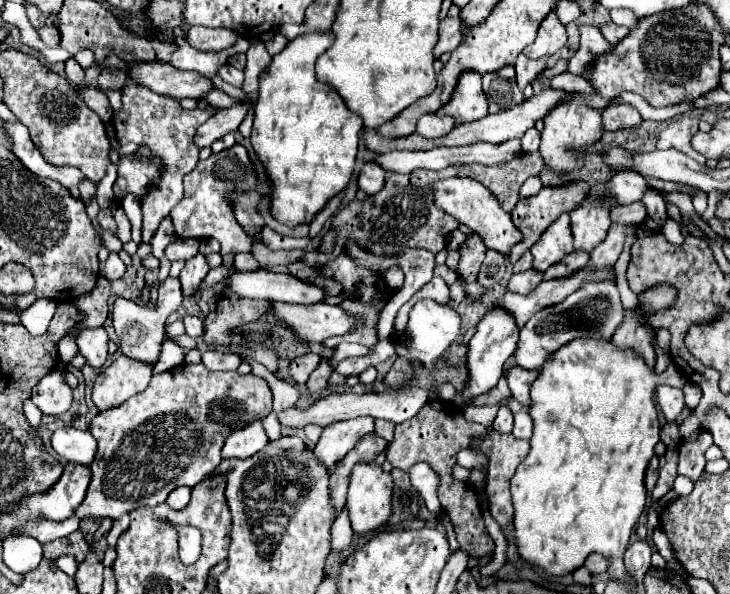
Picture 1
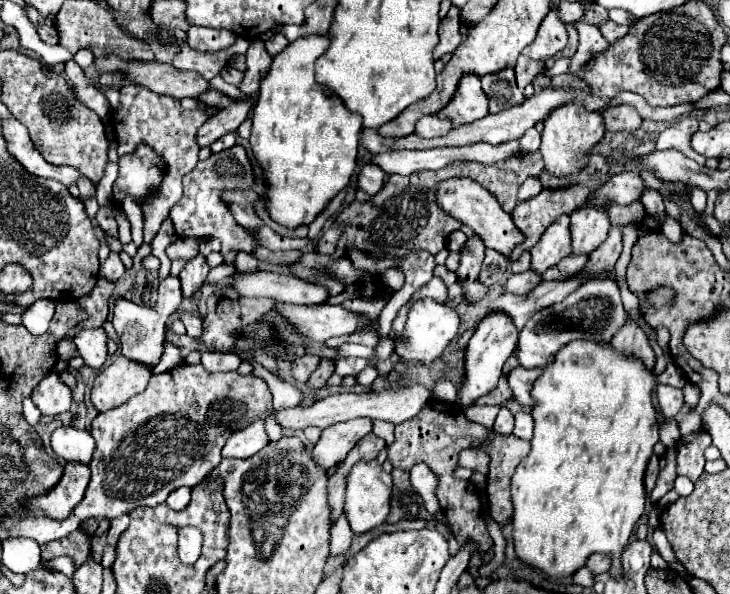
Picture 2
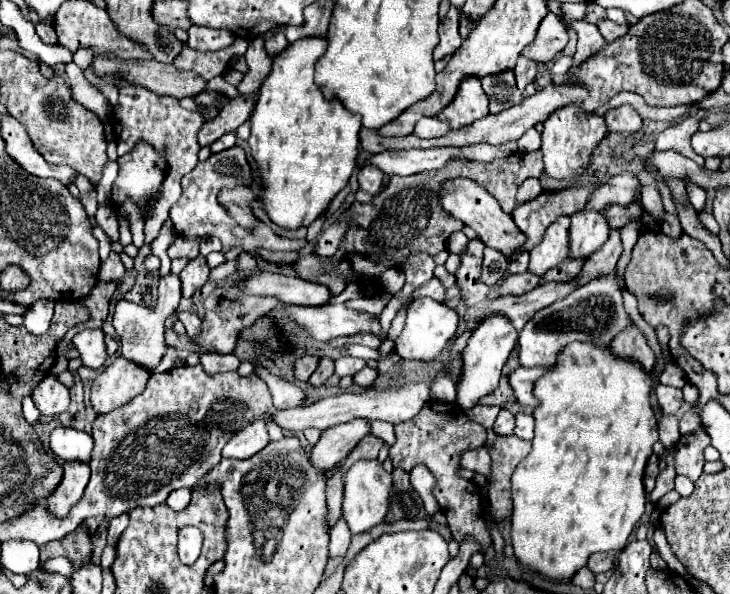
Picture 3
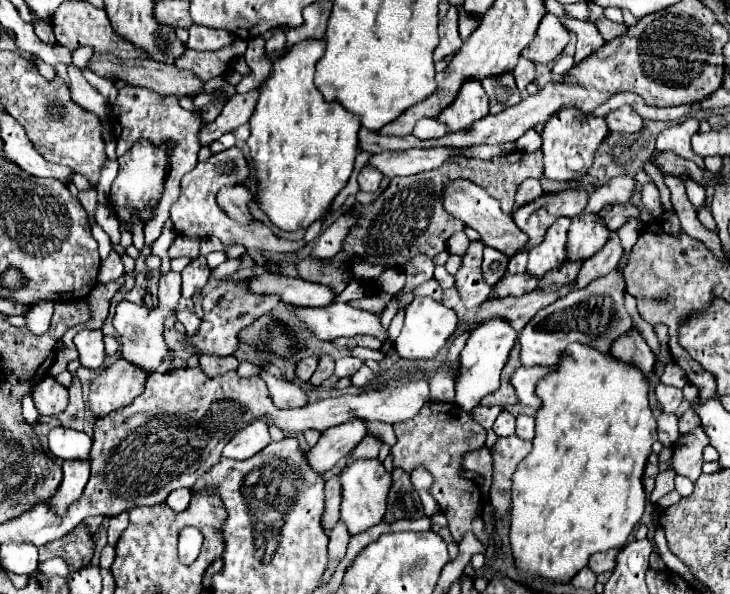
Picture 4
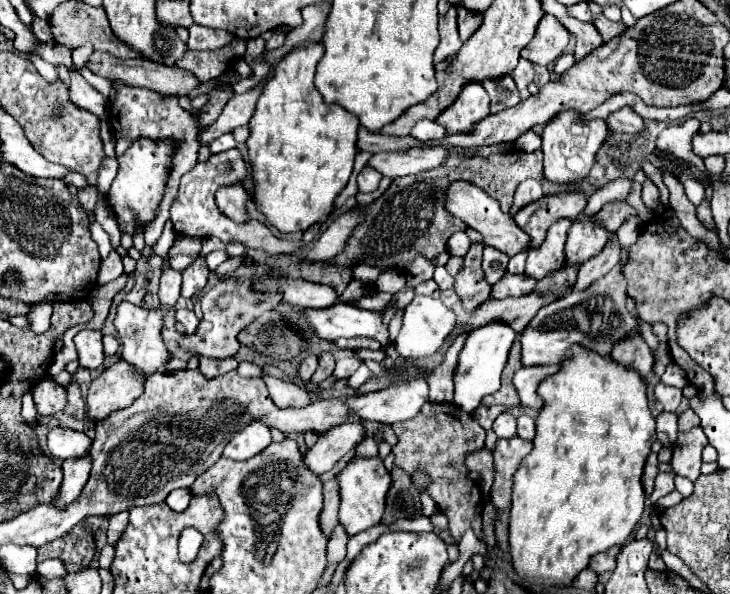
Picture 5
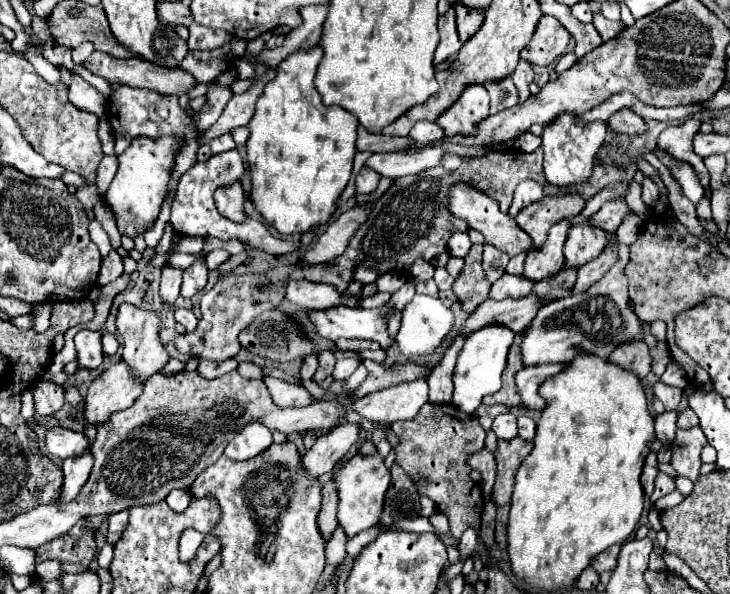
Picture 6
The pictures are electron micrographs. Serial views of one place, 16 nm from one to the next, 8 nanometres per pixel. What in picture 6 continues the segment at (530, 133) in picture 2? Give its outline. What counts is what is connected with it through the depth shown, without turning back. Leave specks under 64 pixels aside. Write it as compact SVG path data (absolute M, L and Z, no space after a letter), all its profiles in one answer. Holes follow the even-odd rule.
M525 132L515 142L515 148L522 152L532 153L541 145L541 137L535 136L531 132Z

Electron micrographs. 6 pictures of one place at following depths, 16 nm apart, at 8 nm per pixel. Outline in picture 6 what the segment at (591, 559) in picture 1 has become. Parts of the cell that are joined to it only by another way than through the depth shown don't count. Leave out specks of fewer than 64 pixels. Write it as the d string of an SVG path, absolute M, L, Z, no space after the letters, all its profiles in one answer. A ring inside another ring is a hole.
M612 546L612 548L604 550L600 556L596 556L596 560L592 562L592 568L600 574L614 570L618 564L618 552L620 552L620 546Z

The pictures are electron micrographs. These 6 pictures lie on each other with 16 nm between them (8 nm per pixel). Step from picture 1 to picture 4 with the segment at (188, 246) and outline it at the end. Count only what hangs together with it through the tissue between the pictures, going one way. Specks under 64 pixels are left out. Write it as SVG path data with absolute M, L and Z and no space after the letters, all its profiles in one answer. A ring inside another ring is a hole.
M178 236L168 250L170 258L176 258L176 256L196 258L198 254L200 254L200 238L188 238L188 236Z

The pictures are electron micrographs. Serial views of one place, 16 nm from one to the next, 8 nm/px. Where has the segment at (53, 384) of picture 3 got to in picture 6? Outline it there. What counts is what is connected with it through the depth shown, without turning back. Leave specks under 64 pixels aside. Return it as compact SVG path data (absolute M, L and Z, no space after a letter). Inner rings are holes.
M38 382L34 386L34 408L40 416L56 414L64 404L64 390L52 382Z

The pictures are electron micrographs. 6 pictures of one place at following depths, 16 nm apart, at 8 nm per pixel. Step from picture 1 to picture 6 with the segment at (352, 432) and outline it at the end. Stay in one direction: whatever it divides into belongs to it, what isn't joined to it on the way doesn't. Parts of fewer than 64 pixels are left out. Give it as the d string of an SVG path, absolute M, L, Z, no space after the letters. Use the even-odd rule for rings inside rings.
M344 422L330 430L326 436L318 438L314 446L300 458L306 474L312 478L328 474L348 454L350 446L358 438L358 432L360 432L358 424Z

